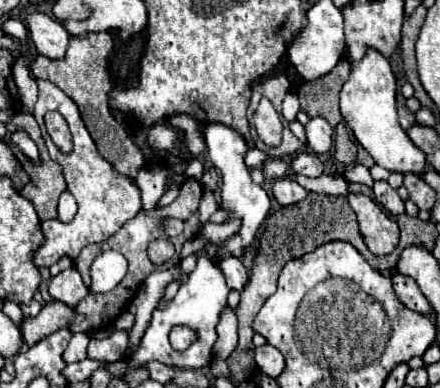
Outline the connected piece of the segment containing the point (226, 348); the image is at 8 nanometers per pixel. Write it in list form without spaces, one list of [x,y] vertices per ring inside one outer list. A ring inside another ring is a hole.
[[[230,308],[224,310],[224,318],[220,318],[216,332],[218,332],[218,340],[214,344],[214,356],[226,360],[238,344],[238,328],[236,328],[234,310],[230,310]]]

